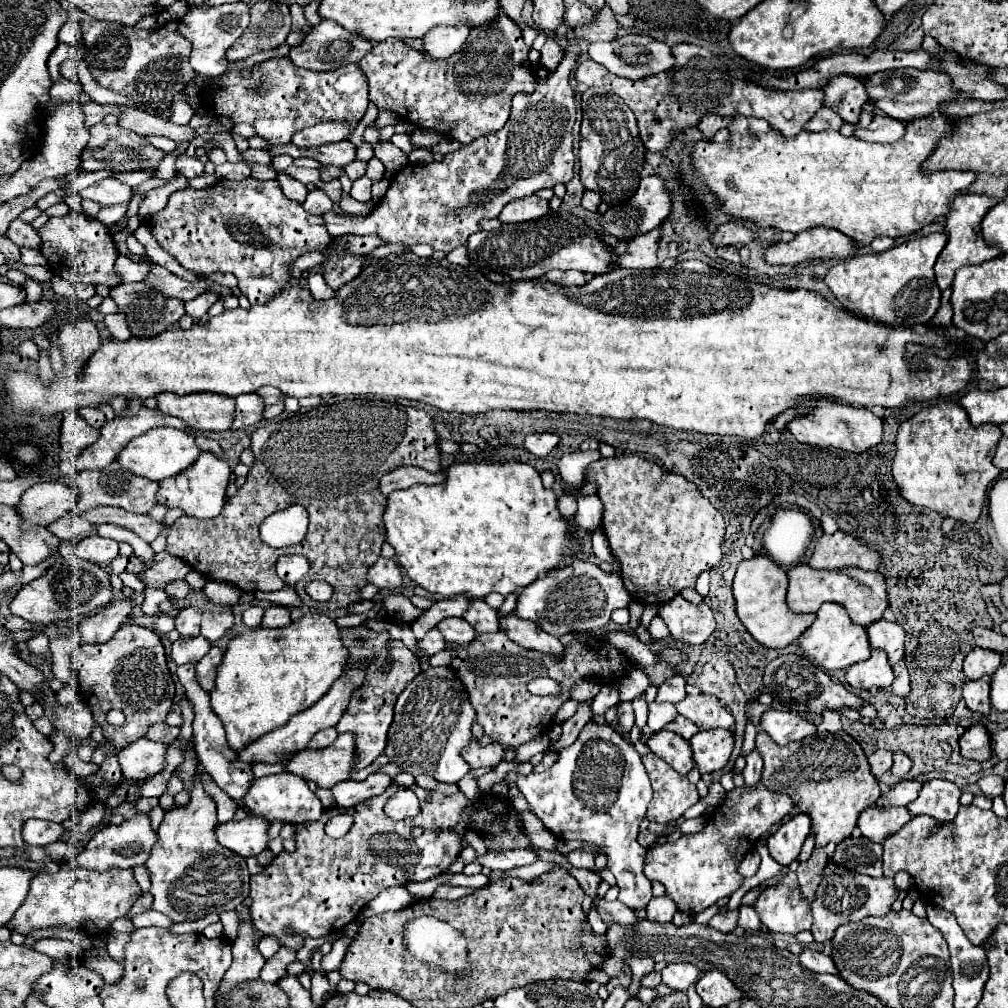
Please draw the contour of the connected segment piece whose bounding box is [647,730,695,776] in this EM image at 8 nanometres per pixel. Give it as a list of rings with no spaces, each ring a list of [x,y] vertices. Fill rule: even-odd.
[[[661,730],[657,734],[651,734],[647,738],[647,746],[653,754],[663,758],[673,770],[677,770],[683,776],[687,776],[689,770],[695,766],[691,746],[675,732]]]

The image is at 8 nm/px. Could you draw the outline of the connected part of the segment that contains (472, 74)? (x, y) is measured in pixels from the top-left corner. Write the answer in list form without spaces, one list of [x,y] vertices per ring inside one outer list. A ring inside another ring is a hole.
[[[499,16],[493,24],[473,28],[461,48],[461,52],[447,60],[429,60],[423,52],[407,48],[399,38],[387,38],[377,42],[373,50],[361,58],[359,66],[369,80],[369,98],[377,104],[379,110],[389,110],[397,114],[401,120],[415,124],[417,128],[429,128],[445,138],[459,140],[461,144],[471,144],[475,138],[497,132],[505,126],[511,112],[511,98],[517,92],[531,94],[535,90],[535,74],[529,62],[529,46],[521,38],[521,30],[517,24]]]

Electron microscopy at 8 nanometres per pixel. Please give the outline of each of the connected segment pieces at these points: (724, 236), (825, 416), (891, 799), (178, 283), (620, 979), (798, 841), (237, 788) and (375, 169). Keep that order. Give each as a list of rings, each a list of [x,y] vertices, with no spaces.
[[[727,222],[723,226],[717,228],[717,232],[713,234],[713,244],[715,246],[727,246],[727,244],[733,244],[733,246],[743,246],[743,244],[749,244],[751,240],[755,240],[757,234],[749,228],[745,228],[743,224],[739,222]]]
[[[817,400],[813,410],[803,416],[795,416],[787,428],[803,444],[819,448],[841,448],[847,452],[865,452],[879,444],[883,438],[883,420],[879,416],[867,408],[855,408],[831,400]]]
[[[901,780],[889,794],[887,794],[887,808],[893,806],[907,806],[909,802],[913,802],[921,790],[921,782],[917,780]]]
[[[153,264],[151,266],[151,274],[147,278],[149,284],[153,284],[161,294],[165,294],[167,298],[179,298],[179,300],[191,300],[203,292],[209,292],[209,286],[201,280],[197,282],[187,282],[175,274],[171,274],[169,270]]]
[[[624,963],[623,974],[620,974],[615,978],[611,978],[609,983],[607,984],[607,990],[609,993],[611,993],[616,986],[623,986],[625,988],[628,988],[628,986],[631,984],[631,981],[632,981],[631,969],[627,964]]]
[[[795,814],[789,822],[785,822],[777,834],[767,838],[767,848],[771,858],[775,858],[781,866],[789,866],[797,860],[805,838],[811,832],[811,818],[807,814]]]
[[[183,664],[177,668],[177,676],[185,688],[187,698],[193,702],[193,710],[195,710],[195,720],[193,720],[193,734],[195,734],[195,752],[199,762],[203,764],[203,770],[215,780],[215,784],[229,796],[233,798],[241,808],[243,808],[243,796],[247,794],[247,788],[253,782],[253,772],[249,764],[243,764],[239,760],[235,760],[237,752],[233,748],[229,748],[227,740],[225,740],[225,728],[223,722],[215,716],[211,704],[209,704],[209,696],[205,690],[201,690],[201,686],[195,680],[195,666],[193,664]]]
[[[371,158],[369,160],[369,164],[367,164],[367,172],[365,172],[373,182],[379,182],[381,178],[383,178],[383,174],[385,174],[385,166],[381,164],[381,160],[377,160],[377,158]]]

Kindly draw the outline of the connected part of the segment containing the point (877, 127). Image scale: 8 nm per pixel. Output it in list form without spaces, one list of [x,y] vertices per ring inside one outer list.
[[[875,114],[871,124],[867,128],[857,128],[853,132],[855,138],[859,140],[867,140],[867,142],[881,142],[881,144],[889,144],[895,142],[903,136],[905,132],[905,124],[899,120],[893,120],[889,116],[883,114]]]

